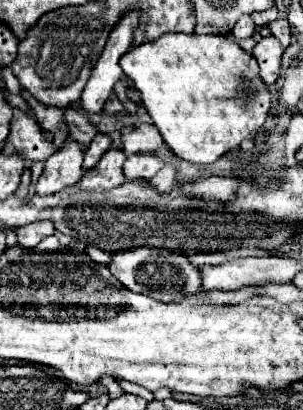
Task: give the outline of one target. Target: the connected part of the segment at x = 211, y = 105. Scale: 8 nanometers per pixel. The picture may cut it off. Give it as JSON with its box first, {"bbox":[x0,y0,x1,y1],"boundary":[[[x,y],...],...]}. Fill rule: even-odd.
{"bbox":[120,33,270,165],"boundary":[[[164,33],[154,41],[134,45],[120,59],[120,67],[138,89],[142,105],[146,107],[170,151],[196,165],[214,163],[224,153],[238,149],[244,139],[252,139],[264,125],[270,109],[268,85],[260,81],[260,75],[252,79],[252,53],[244,51],[224,35]]]}

